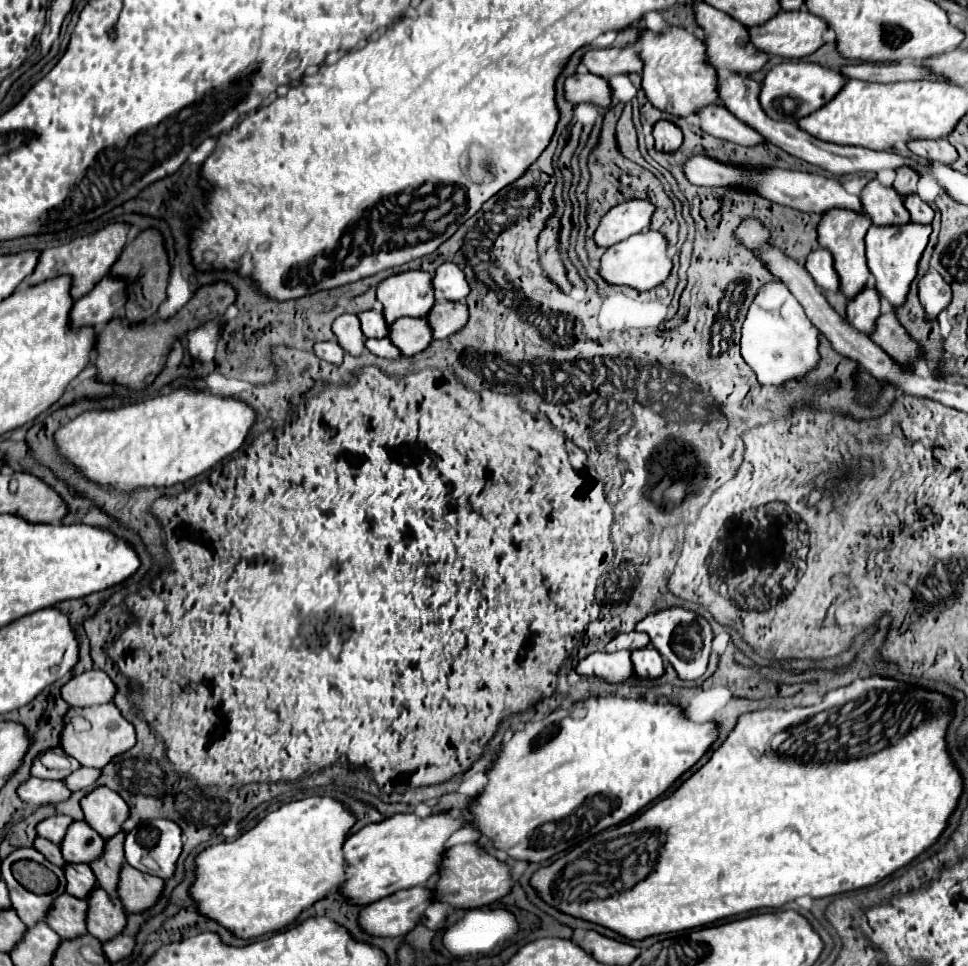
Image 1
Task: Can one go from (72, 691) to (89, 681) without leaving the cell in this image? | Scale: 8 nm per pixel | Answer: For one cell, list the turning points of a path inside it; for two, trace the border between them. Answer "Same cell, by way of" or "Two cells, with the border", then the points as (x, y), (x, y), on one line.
Same cell, by way of (80, 690)

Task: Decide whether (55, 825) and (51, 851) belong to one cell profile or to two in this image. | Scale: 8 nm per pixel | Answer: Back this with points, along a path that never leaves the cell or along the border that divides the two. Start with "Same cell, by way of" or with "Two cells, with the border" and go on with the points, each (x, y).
Two cells, with the border (37, 837), (47, 838), (48, 840), (50, 840), (50, 842), (54, 842), (54, 844), (60, 845)

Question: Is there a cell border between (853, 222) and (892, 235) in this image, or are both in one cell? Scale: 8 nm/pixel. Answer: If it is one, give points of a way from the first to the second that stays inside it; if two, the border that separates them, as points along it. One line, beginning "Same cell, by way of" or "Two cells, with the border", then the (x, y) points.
Two cells, with the border (871, 279), (871, 272), (870, 269), (867, 267), (867, 251), (865, 247), (865, 237), (868, 233), (868, 230), (870, 229), (870, 226), (873, 223)

